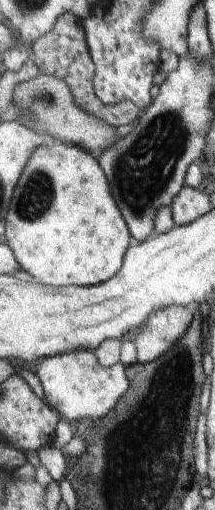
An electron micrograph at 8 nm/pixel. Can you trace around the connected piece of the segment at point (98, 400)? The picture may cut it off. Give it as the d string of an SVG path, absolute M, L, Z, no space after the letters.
M83 350L43 358L35 369L44 402L56 411L59 420L75 424L79 419L97 419L108 413L127 389L128 379L121 362L104 368L98 364L93 352Z

